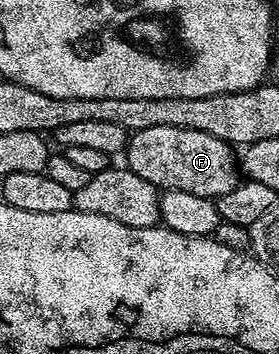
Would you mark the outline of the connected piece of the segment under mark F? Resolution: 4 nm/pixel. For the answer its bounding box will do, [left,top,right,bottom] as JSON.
[124,126,240,198]

